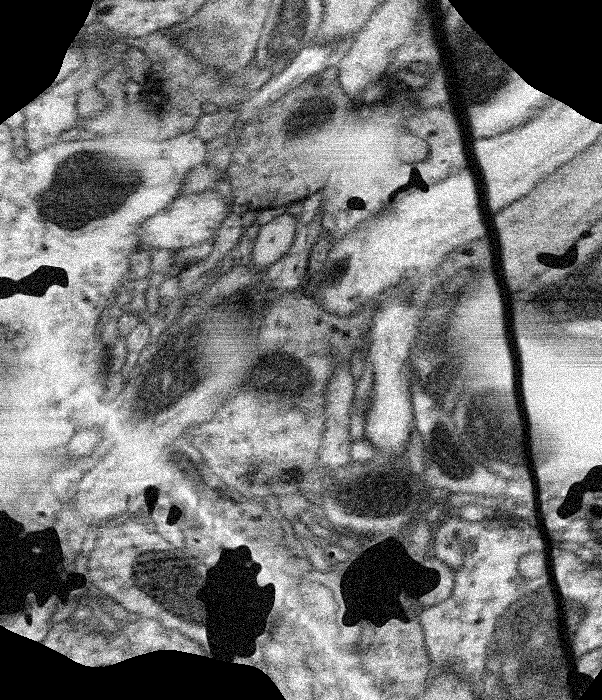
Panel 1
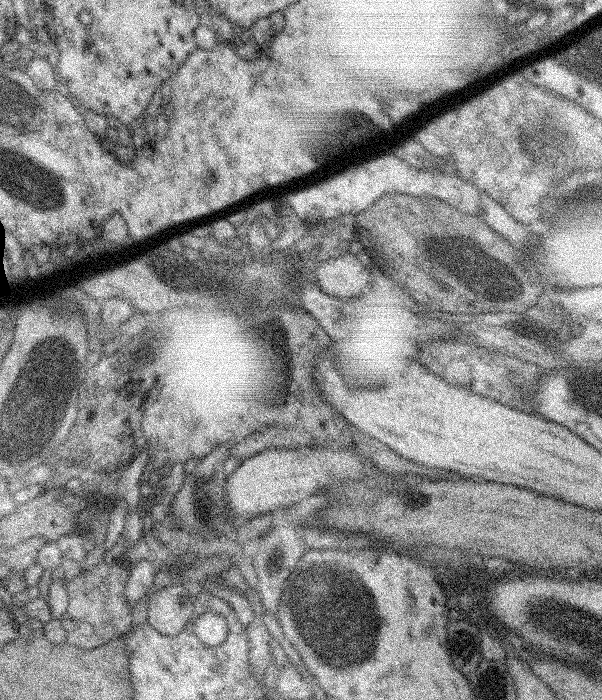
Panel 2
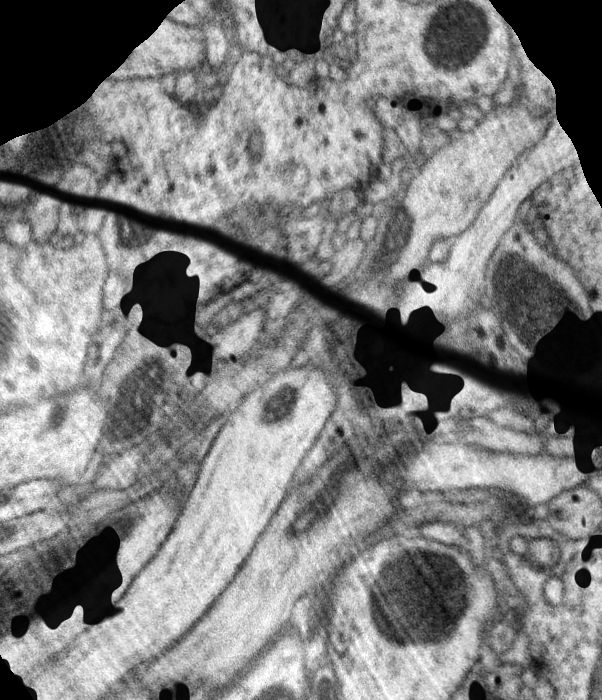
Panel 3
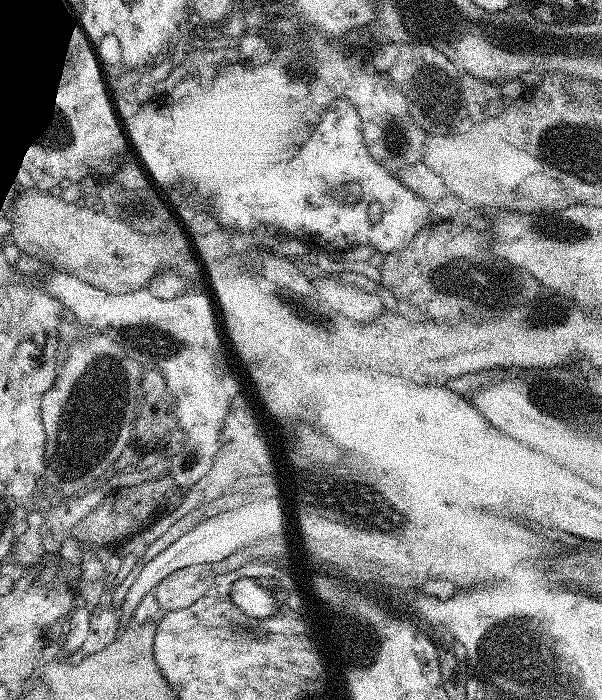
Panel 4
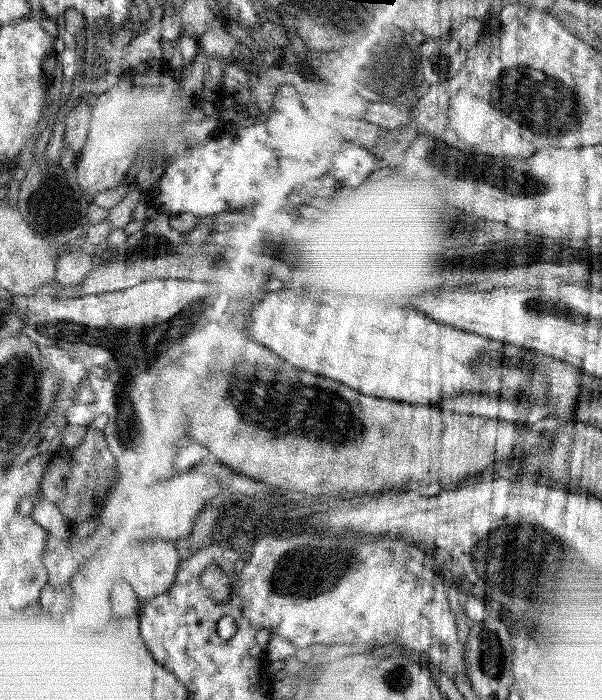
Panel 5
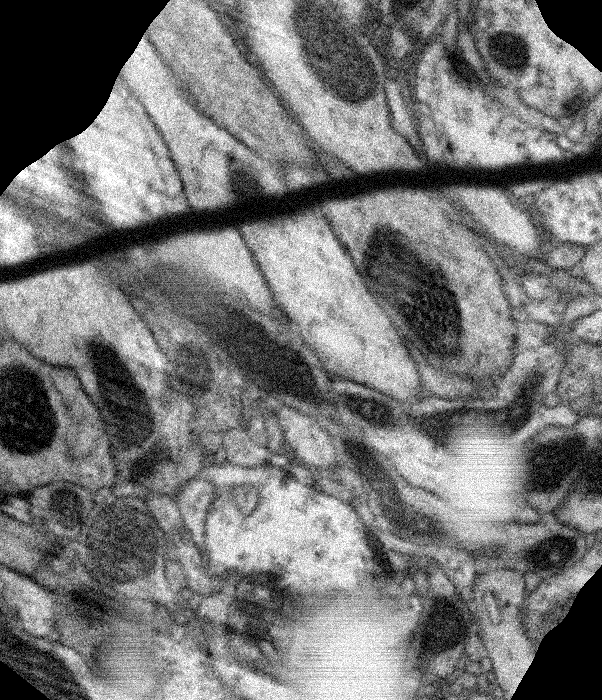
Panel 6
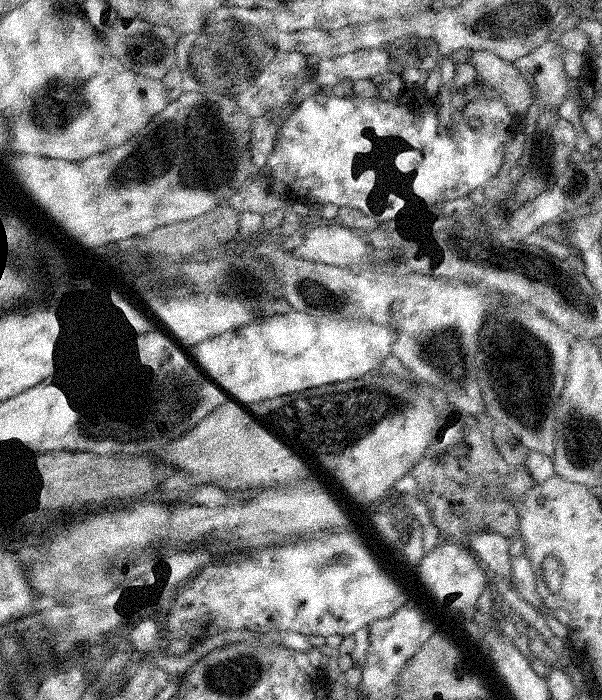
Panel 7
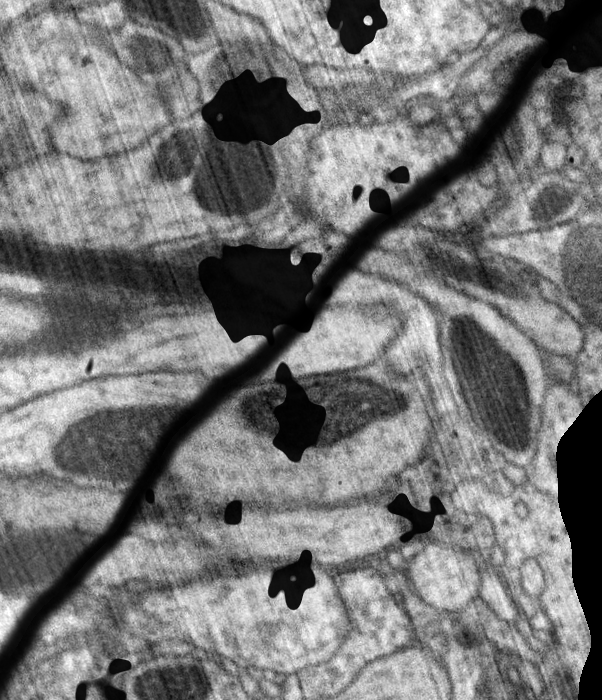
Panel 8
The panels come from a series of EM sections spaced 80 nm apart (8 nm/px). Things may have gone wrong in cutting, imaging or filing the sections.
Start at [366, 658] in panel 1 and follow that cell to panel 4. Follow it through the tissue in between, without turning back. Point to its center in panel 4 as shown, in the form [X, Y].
[102, 632]

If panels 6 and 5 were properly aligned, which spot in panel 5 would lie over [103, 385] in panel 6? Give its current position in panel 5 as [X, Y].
[483, 162]

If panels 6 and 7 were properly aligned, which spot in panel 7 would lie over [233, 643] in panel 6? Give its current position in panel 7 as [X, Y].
[376, 40]

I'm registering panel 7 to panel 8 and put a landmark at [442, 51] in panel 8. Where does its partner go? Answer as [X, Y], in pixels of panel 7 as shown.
[430, 6]

